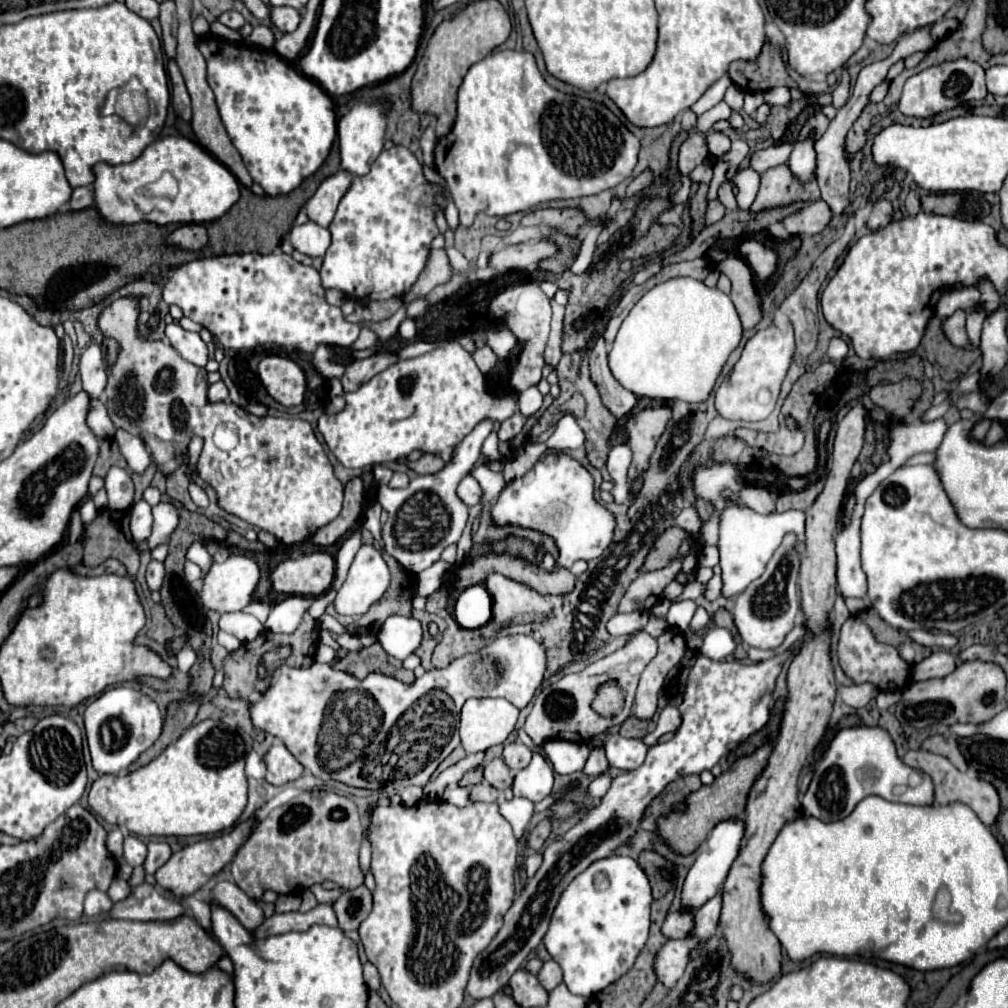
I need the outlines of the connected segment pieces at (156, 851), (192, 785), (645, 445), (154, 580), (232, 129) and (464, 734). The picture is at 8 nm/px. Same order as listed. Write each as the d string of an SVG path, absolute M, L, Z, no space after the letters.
M148 842L148 856L144 862L146 874L154 874L162 864L168 862L172 850L166 842Z
M202 720L190 726L176 742L172 742L150 764L130 772L128 776L100 776L88 794L90 808L114 826L126 826L138 836L192 836L216 834L232 828L246 808L246 776L244 760L250 750L252 738L222 720Z
M660 406L660 408L646 408L628 418L626 434L628 434L628 446L632 448L632 464L628 470L630 482L648 468L648 460L654 452L656 440L664 432L670 414L672 414L670 408Z
M150 560L148 570L146 570L146 582L150 590L160 590L164 580L164 564L158 560Z
M214 36L202 38L200 48L206 56L208 84L216 94L216 104L218 104L222 122L228 130L228 136L232 138L232 144L240 152L252 180L260 184L262 190L270 196L288 194L294 188L298 188L304 178L308 178L320 168L336 138L336 116L332 110L330 96L310 78L290 68L272 50L266 50L266 48L250 50L250 46L228 44Z
M470 698L462 706L460 738L466 752L502 744L516 726L520 710L504 698Z

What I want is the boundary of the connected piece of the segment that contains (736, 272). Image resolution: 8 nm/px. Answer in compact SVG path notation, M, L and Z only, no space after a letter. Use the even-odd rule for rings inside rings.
M736 256L724 258L716 264L716 268L726 274L732 282L732 292L730 298L734 302L734 308L742 320L744 328L754 328L762 314L760 314L760 296L758 290L754 286L754 278L752 278L752 270L750 266Z

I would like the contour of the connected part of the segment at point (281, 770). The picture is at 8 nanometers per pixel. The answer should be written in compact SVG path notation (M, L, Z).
M276 742L268 754L266 754L266 766L268 774L266 780L274 786L284 786L304 774L304 766L288 752L288 748L282 742Z

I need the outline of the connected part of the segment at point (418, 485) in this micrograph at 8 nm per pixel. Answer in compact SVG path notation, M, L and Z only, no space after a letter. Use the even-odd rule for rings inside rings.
M482 420L456 448L452 460L436 474L420 475L412 470L407 473L410 484L402 490L382 486L378 492L378 502L388 512L388 520L382 526L382 538L386 552L396 558L406 570L422 572L440 560L446 546L456 544L466 528L468 510L457 496L459 482L471 471L481 456L482 442L493 430L492 420Z

